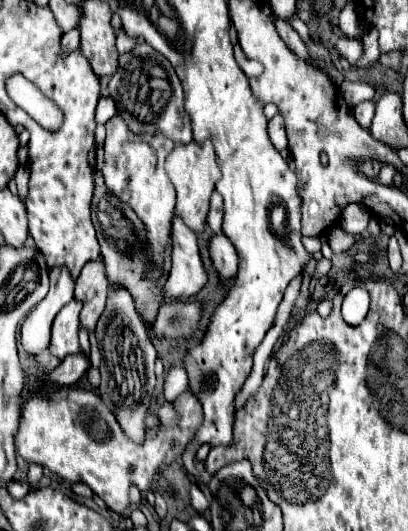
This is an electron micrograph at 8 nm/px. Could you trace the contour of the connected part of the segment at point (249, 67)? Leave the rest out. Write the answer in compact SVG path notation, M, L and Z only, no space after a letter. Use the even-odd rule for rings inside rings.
M234 45L233 51L235 59L239 64L239 67L243 70L243 72L249 79L257 77L257 74L259 74L259 70L263 70L259 62L255 60L249 60L246 58L239 45Z

